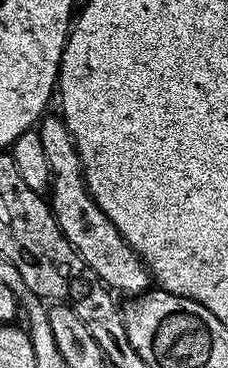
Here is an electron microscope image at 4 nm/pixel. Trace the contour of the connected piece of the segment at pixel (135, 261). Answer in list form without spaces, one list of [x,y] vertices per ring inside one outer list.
[[[46,114],[41,117],[36,129],[39,138],[43,138],[43,150],[47,153],[47,162],[51,165],[51,178],[47,189],[47,199],[53,209],[55,222],[59,222],[59,230],[71,242],[71,246],[83,258],[91,270],[114,293],[140,294],[150,287],[151,277],[148,268],[138,256],[137,251],[129,245],[115,230],[115,222],[103,214],[89,192],[85,181],[85,171],[79,158],[79,150],[73,141],[71,130],[67,130],[64,119],[60,115]]]

